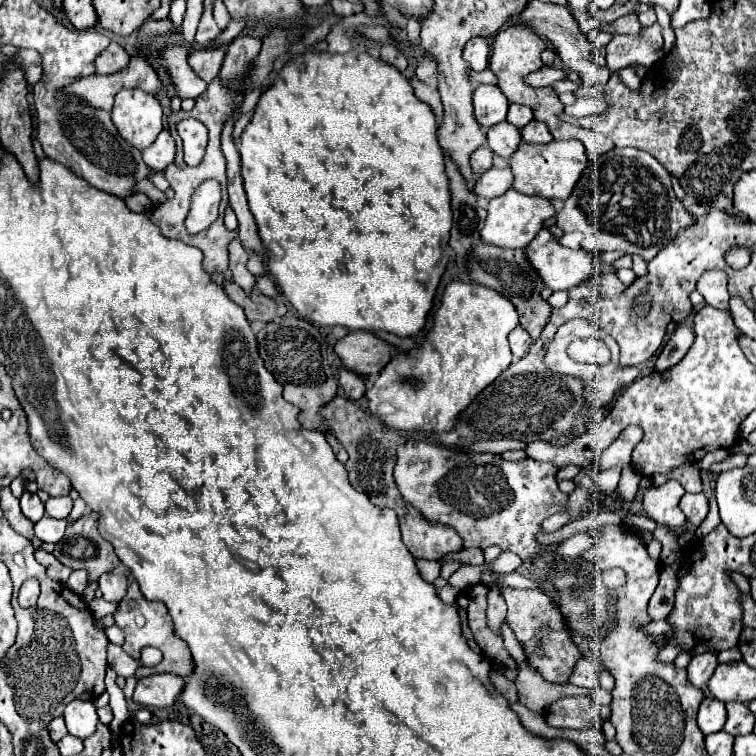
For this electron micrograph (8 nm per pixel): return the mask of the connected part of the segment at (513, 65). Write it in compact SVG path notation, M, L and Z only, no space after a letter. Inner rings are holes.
M508 26L506 30L498 32L496 38L494 38L494 44L492 44L492 54L490 54L490 64L488 64L488 68L498 78L498 88L508 98L508 102L516 102L516 104L530 106L532 112L534 112L534 118L540 120L540 122L544 122L550 128L550 134L554 136L554 140L568 140L568 138L580 140L584 144L586 152L588 152L588 158L590 160L606 154L608 150L614 148L612 140L602 140L602 136L598 136L594 130L584 130L584 128L578 128L578 126L560 122L558 114L563 112L564 104L560 102L558 94L551 87L534 88L524 82L524 78L530 72L536 72L536 70L540 70L544 66L542 60L540 60L540 52L544 48L546 48L546 42L540 36L536 36L530 28Z

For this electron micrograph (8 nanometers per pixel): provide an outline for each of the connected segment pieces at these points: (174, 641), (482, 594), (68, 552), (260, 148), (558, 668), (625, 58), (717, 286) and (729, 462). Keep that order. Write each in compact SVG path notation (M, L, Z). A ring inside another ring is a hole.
M136 580L130 582L128 594L120 600L120 604L118 604L116 612L114 612L114 620L116 620L116 624L118 624L118 626L124 630L124 634L126 634L126 642L124 642L122 648L124 648L132 658L140 660L140 650L146 648L146 646L154 646L154 648L158 648L158 650L164 654L164 658L162 658L162 662L160 662L158 666L152 666L152 668L148 668L148 666L138 666L136 678L144 678L144 676L160 674L160 672L170 672L170 674L176 674L176 676L182 676L182 678L184 678L184 676L188 676L188 674L192 672L192 670L190 670L190 668L192 668L190 650L188 650L186 644L176 636L174 628L172 628L172 620L170 620L168 610L166 610L166 604L146 600L146 598L142 596L142 592L140 592Z
M476 584L458 594L456 608L462 616L462 630L468 638L468 644L480 656L486 656L508 668L516 668L514 658L504 648L504 638L500 632L494 632L486 624L486 594L484 584Z
M88 512L66 528L64 538L56 544L54 556L70 568L84 568L88 582L98 582L106 572L120 566L120 558L114 560L114 548L104 540L96 528L98 514Z
M306 52L290 56L290 62L278 72L272 86L260 96L254 118L240 138L242 178L248 194L250 210L256 218L262 244L268 252L268 272L274 276L280 292L306 320L322 326L344 326L348 330L386 330L400 338L410 338L422 332L428 312L434 304L436 288L446 270L446 246L452 228L450 186L444 166L444 152L436 138L438 124L428 104L414 96L410 82L390 64L374 60L370 54Z
M500 586L500 590L508 604L506 624L512 628L518 642L522 644L530 666L536 672L540 672L544 676L544 680L554 682L554 684L566 684L570 672L574 670L576 660L580 660L582 654L580 654L578 646L574 644L574 640L562 620L562 614L558 612L558 608L550 600L550 596L546 596L540 588L518 590L518 588Z
M652 24L650 28L640 28L638 36L616 34L606 46L606 62L612 72L634 62L652 68L662 58L662 30L658 24Z
M718 268L704 272L702 280L698 280L696 290L704 296L706 304L720 308L720 310L728 310L728 300L730 294L726 290L726 272L722 274Z
M730 454L726 460L718 462L718 464L712 464L712 472L714 474L720 474L724 470L732 470L732 468L742 468L746 466L746 454Z

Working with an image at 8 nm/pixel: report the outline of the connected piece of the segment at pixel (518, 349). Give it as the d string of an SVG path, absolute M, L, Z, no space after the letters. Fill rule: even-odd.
M516 326L516 328L512 330L512 334L510 334L510 348L512 348L514 358L516 358L516 360L522 358L522 356L528 352L530 344L532 344L530 334L528 334L522 326Z

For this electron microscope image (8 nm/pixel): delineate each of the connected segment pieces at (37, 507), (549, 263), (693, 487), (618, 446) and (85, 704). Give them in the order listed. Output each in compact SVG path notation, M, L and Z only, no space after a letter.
M24 492L20 496L20 506L22 506L22 512L32 522L38 522L44 516L44 504L42 504L42 500L36 494L32 494L32 492Z
M540 230L538 236L526 246L526 254L528 254L528 260L530 264L538 270L540 278L544 280L544 284L550 288L550 290L570 290L574 286L580 286L584 284L588 278L592 276L600 276L602 272L616 272L616 268L612 264L606 264L602 262L600 258L600 252L588 252L584 248L580 250L570 250L566 246L562 246L552 234L550 230Z
M682 464L682 468L674 468L666 480L678 480L686 492L702 492L702 480L700 480L700 468L696 464Z
M626 428L604 452L600 458L600 470L608 470L612 466L628 466L630 454L634 446L642 440L642 428Z
M88 700L70 702L64 710L64 720L72 736L78 736L82 740L88 738L90 734L94 734L98 726L98 714L96 714L94 702L88 702Z

